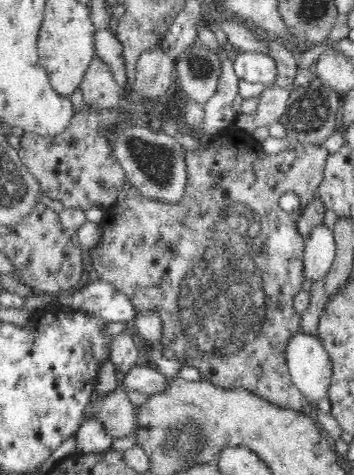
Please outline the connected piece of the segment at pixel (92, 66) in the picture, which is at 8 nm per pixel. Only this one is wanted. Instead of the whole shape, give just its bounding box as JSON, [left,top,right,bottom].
[80,56,121,109]

